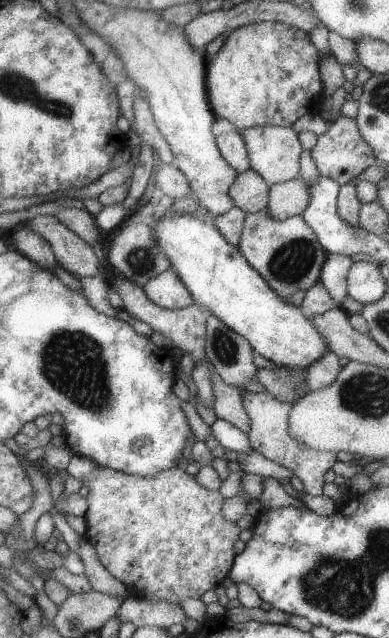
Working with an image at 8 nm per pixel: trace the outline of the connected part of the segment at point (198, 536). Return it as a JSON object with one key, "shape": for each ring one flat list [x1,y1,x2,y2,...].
{"shape":[[74,453,74,457,70,459,70,463,67,468,71,477,82,479,84,486,89,488,87,493,88,499,88,511,85,515,87,522,87,529,84,535,84,540,88,544,94,545,100,562,116,579,122,581,124,586,138,597,148,599,148,601,158,601,158,599,164,599,164,601,170,601,170,603,182,603,185,599,193,597,200,599,208,589,215,589,218,585,223,584,227,579,228,573,231,573,232,565,235,565,236,553,234,553,234,543,238,541,238,535,240,535,240,529,238,529,237,523,232,521,226,521,223,517,224,497,220,495,220,491,211,491,205,489,199,482,196,482,194,476,189,475,177,469,168,469,167,472,156,473,156,476,150,475,150,477,139,477,138,475,126,474,120,471,115,471,109,468,104,468,97,465,93,460,88,457,84,457]]}

